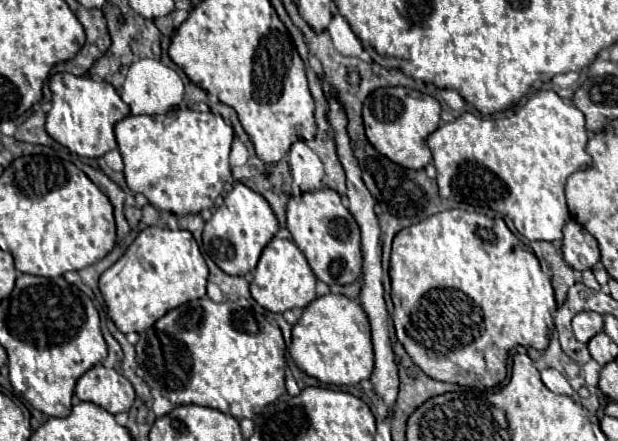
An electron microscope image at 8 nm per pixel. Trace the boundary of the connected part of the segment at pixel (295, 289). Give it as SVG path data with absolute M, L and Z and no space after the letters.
M273 237L269 245L263 249L257 269L253 273L251 297L261 307L273 313L285 313L287 309L295 309L295 307L305 309L317 297L315 283L317 283L317 277L313 277L313 271L309 269L309 263L305 261L305 255L297 249L297 245L289 239Z

